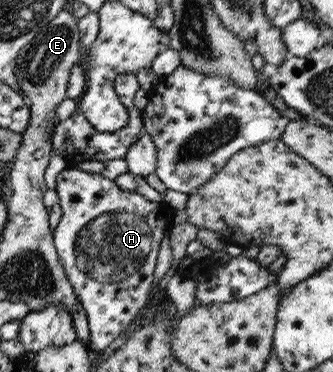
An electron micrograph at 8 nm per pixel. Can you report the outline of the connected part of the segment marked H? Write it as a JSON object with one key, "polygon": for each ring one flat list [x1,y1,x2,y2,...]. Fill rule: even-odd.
{"polygon":[[70,165,56,176,55,191,61,209,60,220,51,232,63,272,85,311,89,328,88,349,110,348,124,327,136,317,153,287,153,271,160,240,173,226,173,210,164,202,152,202,135,192,120,189,112,180,96,173,85,173]]}

